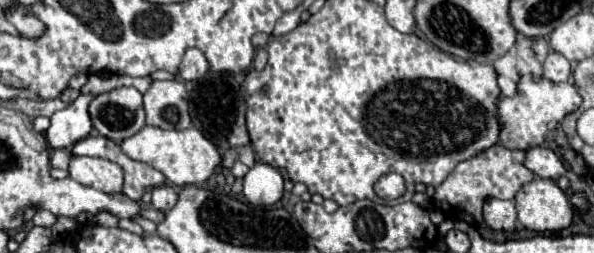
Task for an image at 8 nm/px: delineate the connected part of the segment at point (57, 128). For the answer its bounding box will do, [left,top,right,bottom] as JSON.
[45,96,93,150]

